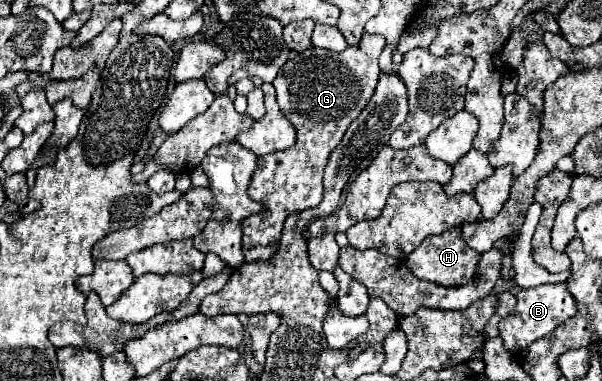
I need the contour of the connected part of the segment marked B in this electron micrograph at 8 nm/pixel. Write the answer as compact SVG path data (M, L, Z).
M547 283L547 285L533 287L533 289L521 289L517 293L517 305L515 305L513 313L509 317L501 319L501 323L499 323L499 335L503 337L505 349L511 351L515 357L521 357L533 341L551 333L555 327L559 327L561 323L571 319L575 313L577 313L575 299L567 291L565 283L553 283L553 285Z

